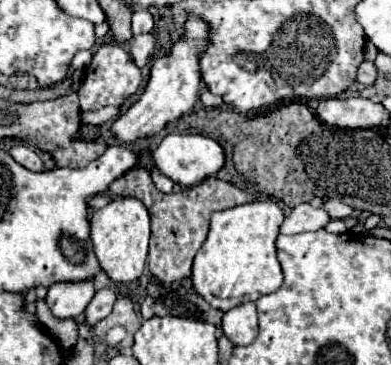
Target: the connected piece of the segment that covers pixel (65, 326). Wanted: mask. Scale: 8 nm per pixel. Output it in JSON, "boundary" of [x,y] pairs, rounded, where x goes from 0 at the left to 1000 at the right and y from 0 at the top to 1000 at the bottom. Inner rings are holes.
{"boundary":[[[92,822],[92,860],[102,871],[102,882],[159,937],[159,948],[189,948],[194,926],[199,926],[199,904],[194,904],[194,882],[184,871],[138,871],[138,860],[128,860],[128,844],[118,838],[118,822]]]}

